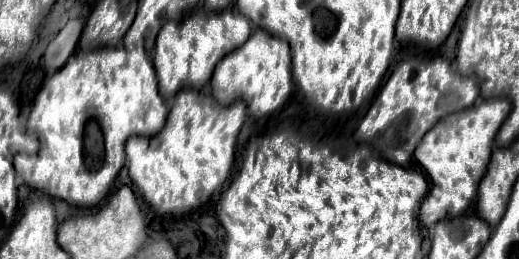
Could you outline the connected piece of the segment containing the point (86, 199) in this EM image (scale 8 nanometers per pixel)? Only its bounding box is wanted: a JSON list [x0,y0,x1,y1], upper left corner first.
[27,45,167,207]

